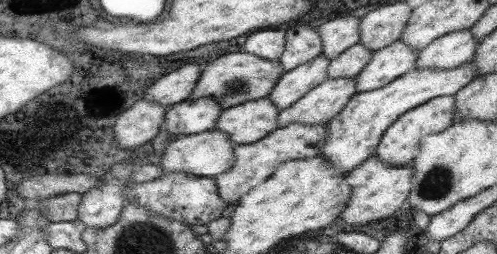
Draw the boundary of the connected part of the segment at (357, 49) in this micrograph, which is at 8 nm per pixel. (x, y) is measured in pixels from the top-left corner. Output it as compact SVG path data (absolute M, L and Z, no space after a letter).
M359 42L353 47L348 48L348 51L342 52L340 56L330 61L329 79L336 78L353 78L358 76L362 69L372 61L374 51L364 48Z

